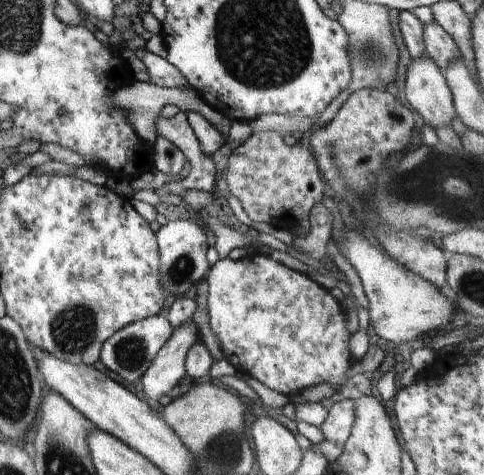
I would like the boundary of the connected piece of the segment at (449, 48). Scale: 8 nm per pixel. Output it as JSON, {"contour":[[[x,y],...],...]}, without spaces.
{"contour":[[[437,22],[424,25],[423,41],[426,54],[442,72],[461,57],[453,38]]]}

